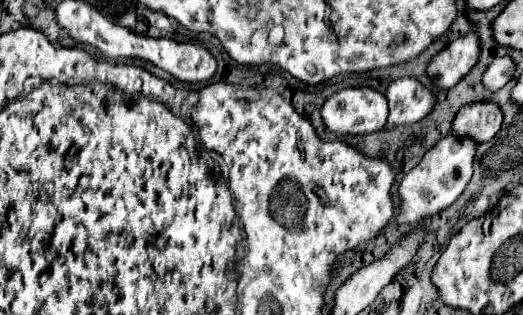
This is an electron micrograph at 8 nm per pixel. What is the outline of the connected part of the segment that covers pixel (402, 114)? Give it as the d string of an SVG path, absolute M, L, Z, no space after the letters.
M415 77L395 79L387 89L389 99L389 121L387 127L411 125L421 121L437 103L437 93L433 87L423 85Z

